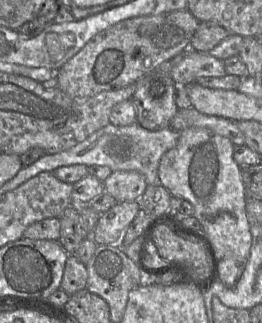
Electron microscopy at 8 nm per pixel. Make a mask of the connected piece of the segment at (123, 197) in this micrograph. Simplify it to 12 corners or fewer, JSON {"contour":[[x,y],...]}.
{"contour":[[113,171],[103,183],[117,202],[138,201],[147,187],[136,171]]}

